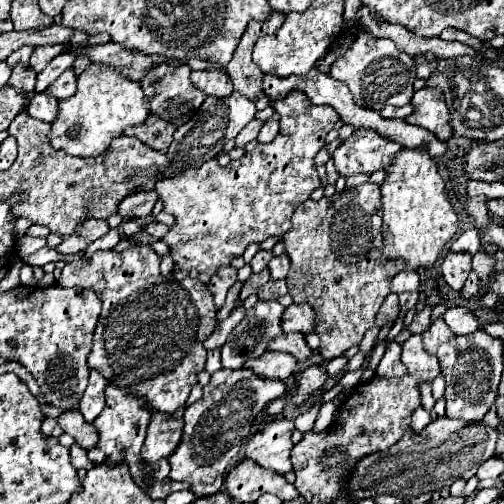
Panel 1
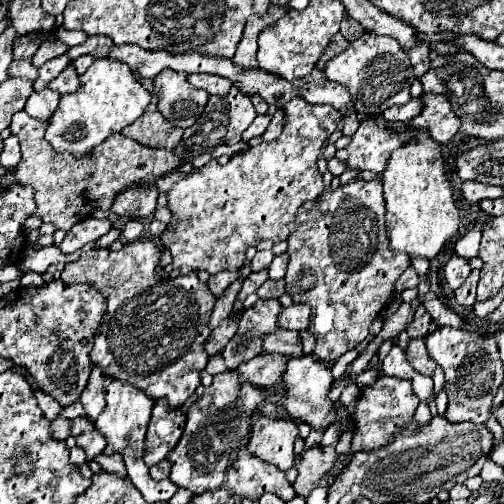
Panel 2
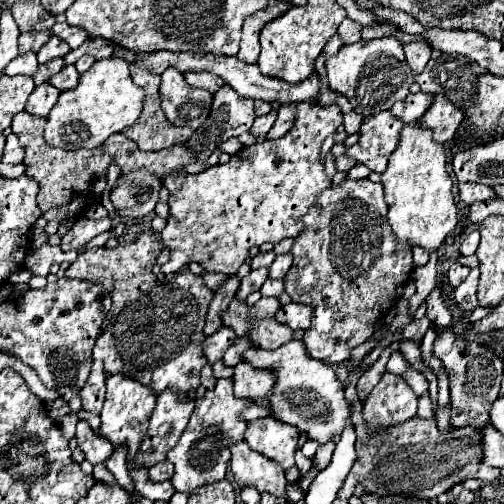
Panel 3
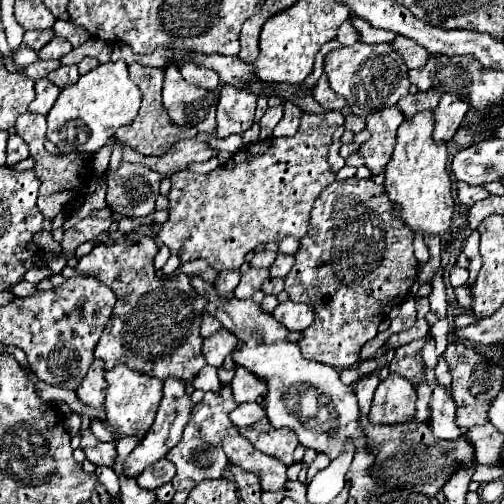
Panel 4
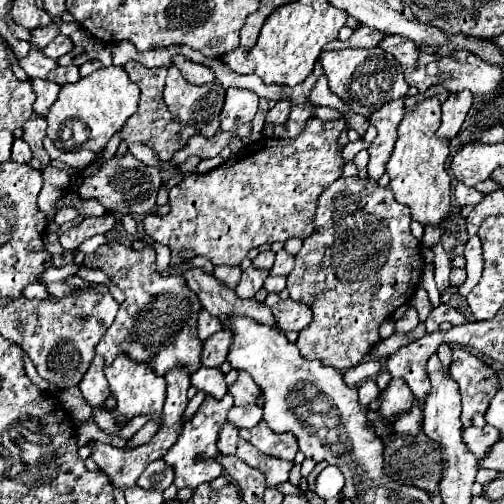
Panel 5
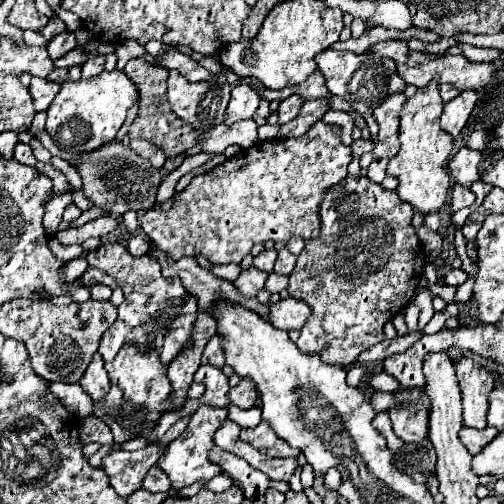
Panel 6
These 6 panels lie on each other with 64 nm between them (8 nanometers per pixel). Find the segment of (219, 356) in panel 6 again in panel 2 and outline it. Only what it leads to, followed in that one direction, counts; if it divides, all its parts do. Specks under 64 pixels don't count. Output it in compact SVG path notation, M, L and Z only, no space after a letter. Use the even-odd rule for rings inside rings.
M234 314L234 316L230 316L230 318L226 318L218 328L212 330L210 338L208 338L206 344L204 344L204 350L208 352L208 356L212 356L212 354L224 350L224 346L228 344L228 340L236 334L238 322L240 322L240 314Z

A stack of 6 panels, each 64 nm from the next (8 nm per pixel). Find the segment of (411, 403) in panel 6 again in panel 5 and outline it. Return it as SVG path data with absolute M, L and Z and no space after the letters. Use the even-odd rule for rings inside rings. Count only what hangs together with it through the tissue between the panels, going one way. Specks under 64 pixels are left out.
M414 402L412 410L408 414L400 414L398 420L394 422L394 432L398 434L416 434L422 426L422 410L418 402Z

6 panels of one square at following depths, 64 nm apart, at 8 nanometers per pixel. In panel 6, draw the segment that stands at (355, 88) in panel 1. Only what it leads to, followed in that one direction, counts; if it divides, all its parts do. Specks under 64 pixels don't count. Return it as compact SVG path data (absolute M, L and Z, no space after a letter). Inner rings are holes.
M328 48L316 56L316 64L326 78L328 90L336 96L346 98L358 114L366 114L378 108L388 96L406 90L404 78L398 76L396 72L396 62L388 60L386 56L380 56L378 52L354 54L354 52L336 52Z

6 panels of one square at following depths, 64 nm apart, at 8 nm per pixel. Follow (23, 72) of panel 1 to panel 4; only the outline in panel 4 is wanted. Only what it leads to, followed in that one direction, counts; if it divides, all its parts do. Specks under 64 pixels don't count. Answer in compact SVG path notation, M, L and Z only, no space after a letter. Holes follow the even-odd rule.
M22 44L22 46L18 48L18 52L14 54L14 66L16 66L18 72L24 72L24 68L26 68L28 64L32 64L36 58L38 58L38 54L36 54L34 50L28 50L28 46Z

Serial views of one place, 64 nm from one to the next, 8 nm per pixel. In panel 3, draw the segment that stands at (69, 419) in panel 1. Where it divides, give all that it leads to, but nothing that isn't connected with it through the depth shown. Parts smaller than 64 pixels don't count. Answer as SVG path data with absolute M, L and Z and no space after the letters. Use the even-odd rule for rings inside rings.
M78 420L76 440L78 440L78 448L86 454L86 460L90 464L100 464L112 454L112 444L104 440L104 436L98 436L86 420Z

